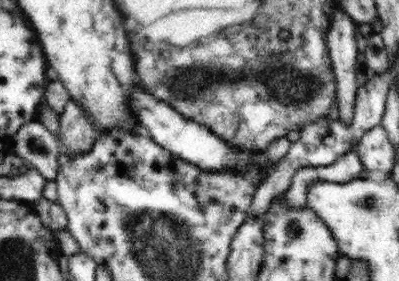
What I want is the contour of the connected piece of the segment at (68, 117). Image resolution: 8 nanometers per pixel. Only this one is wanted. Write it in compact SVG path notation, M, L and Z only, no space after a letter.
M70 99L63 114L60 115L58 138L64 154L83 154L89 152L93 142L99 137L96 126L90 121L88 112L82 106Z

